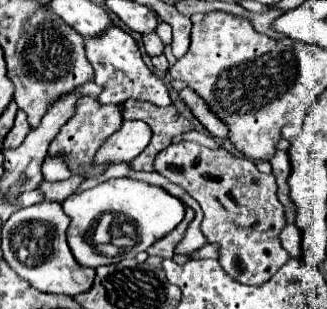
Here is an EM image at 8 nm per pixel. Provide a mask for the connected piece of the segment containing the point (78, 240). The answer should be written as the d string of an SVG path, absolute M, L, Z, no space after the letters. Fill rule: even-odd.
M114 178L114 180L108 180L108 182L88 190L88 192L72 194L70 198L66 198L66 202L62 202L62 208L64 208L66 216L70 218L70 226L66 230L68 246L74 254L74 258L76 258L76 262L80 266L86 266L86 268L98 268L98 266L104 266L104 264L116 264L124 258L134 258L138 252L146 250L156 240L160 240L170 230L174 230L176 224L184 218L184 204L178 198L170 196L166 190L162 190L158 186L138 182L138 180L130 180L130 178ZM106 212L122 214L124 218L128 218L136 226L136 234L138 234L136 246L132 250L126 250L120 256L114 256L114 258L108 258L104 254L96 254L96 248L86 242L86 230ZM152 222L156 222L156 224L152 224Z

